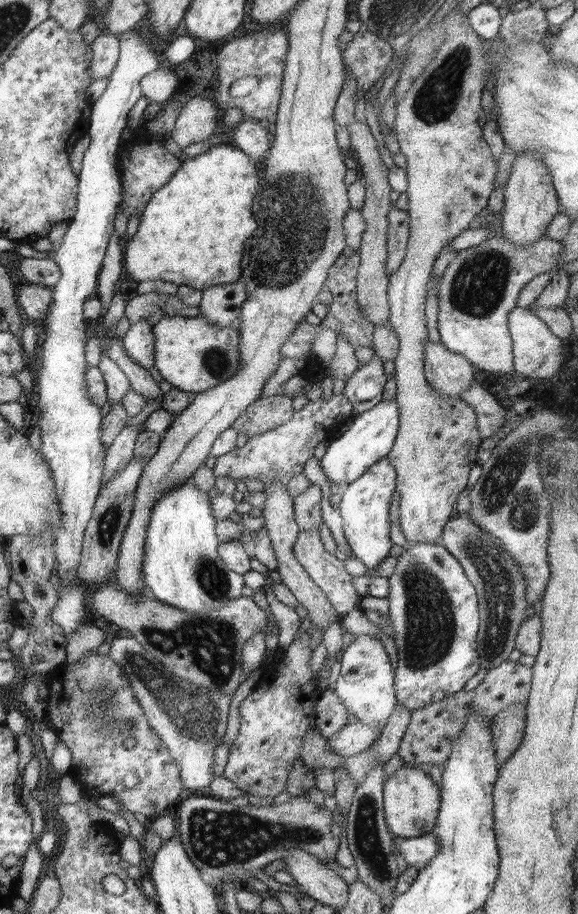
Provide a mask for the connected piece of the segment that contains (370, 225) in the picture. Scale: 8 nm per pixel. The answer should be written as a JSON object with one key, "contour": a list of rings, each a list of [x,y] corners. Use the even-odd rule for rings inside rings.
{"contour":[[[356,119],[347,127],[351,138],[351,150],[356,152],[356,160],[362,166],[362,176],[365,185],[365,201],[360,209],[366,229],[362,236],[362,243],[359,249],[360,266],[356,278],[356,293],[358,293],[358,307],[364,313],[366,320],[372,324],[386,324],[389,322],[389,305],[388,305],[388,285],[389,276],[386,273],[386,258],[388,258],[388,213],[392,207],[390,192],[393,188],[389,185],[389,169],[384,165],[380,151],[378,151],[378,142],[374,139],[369,126],[365,123],[358,123]]]}

